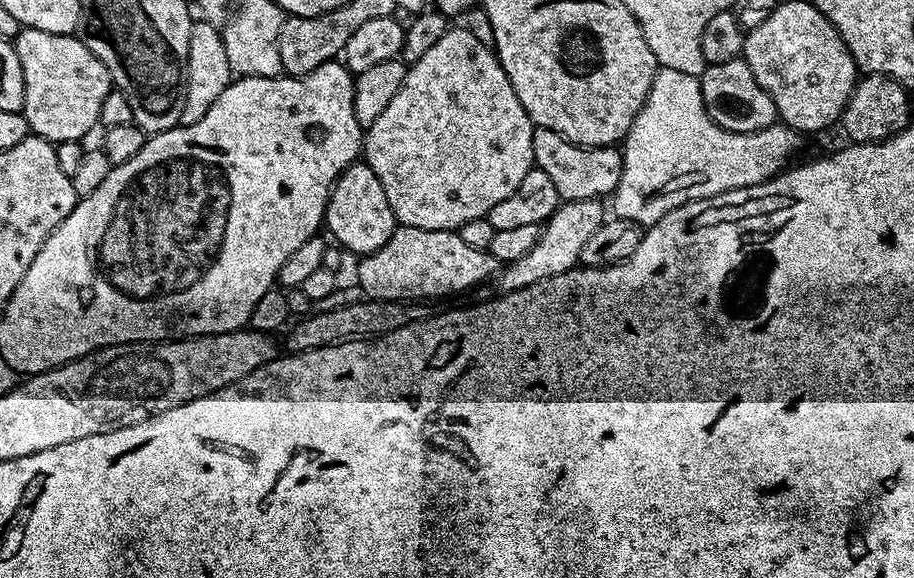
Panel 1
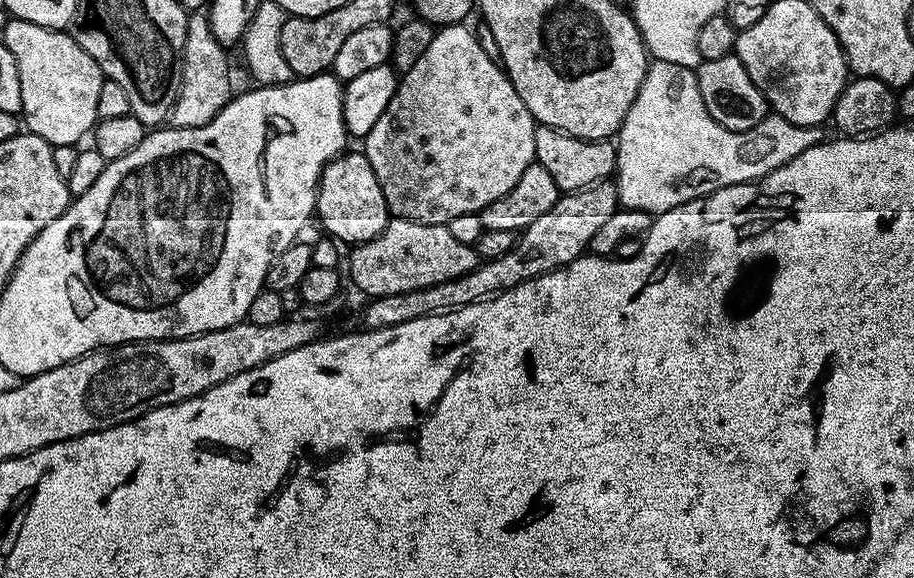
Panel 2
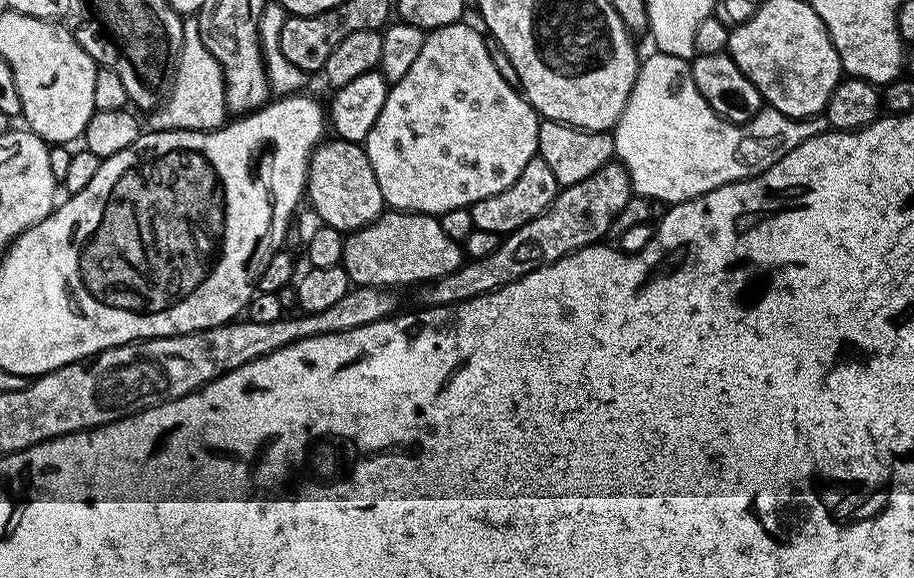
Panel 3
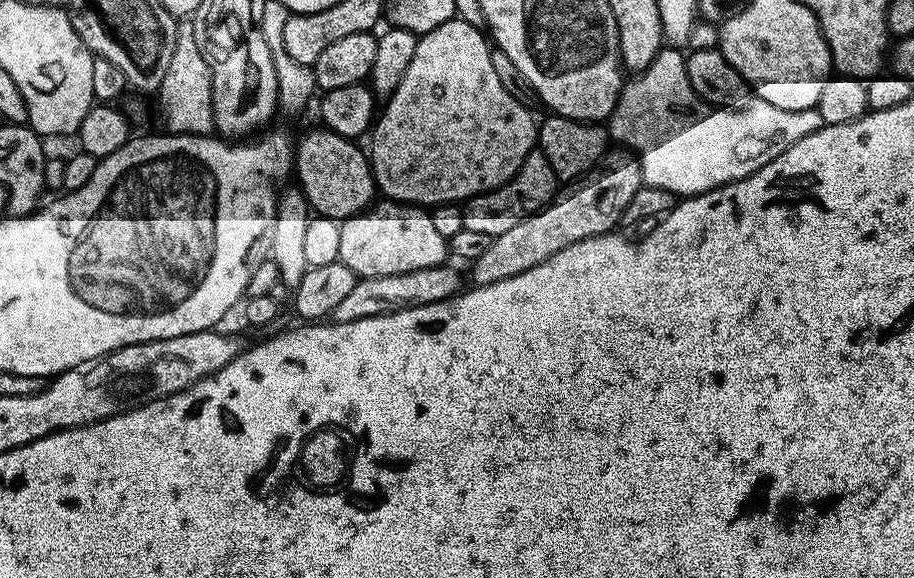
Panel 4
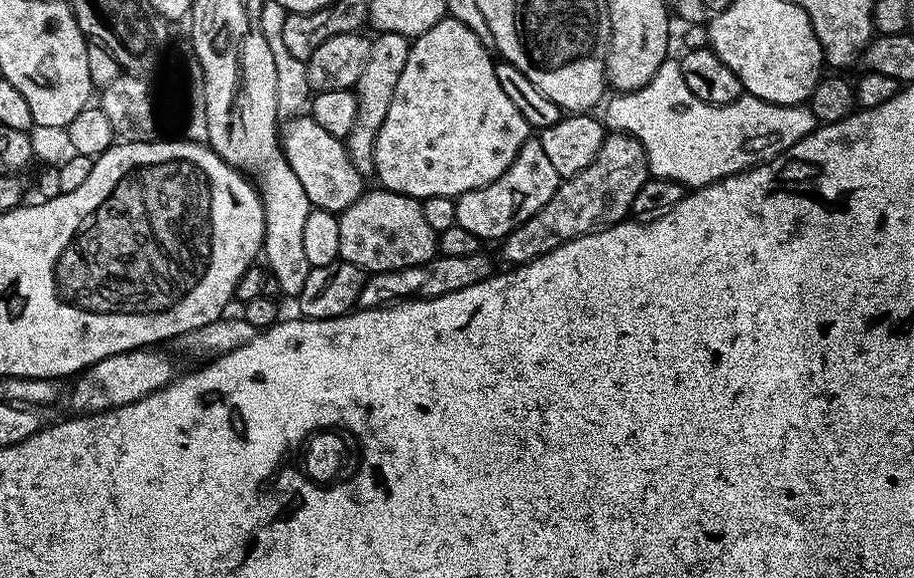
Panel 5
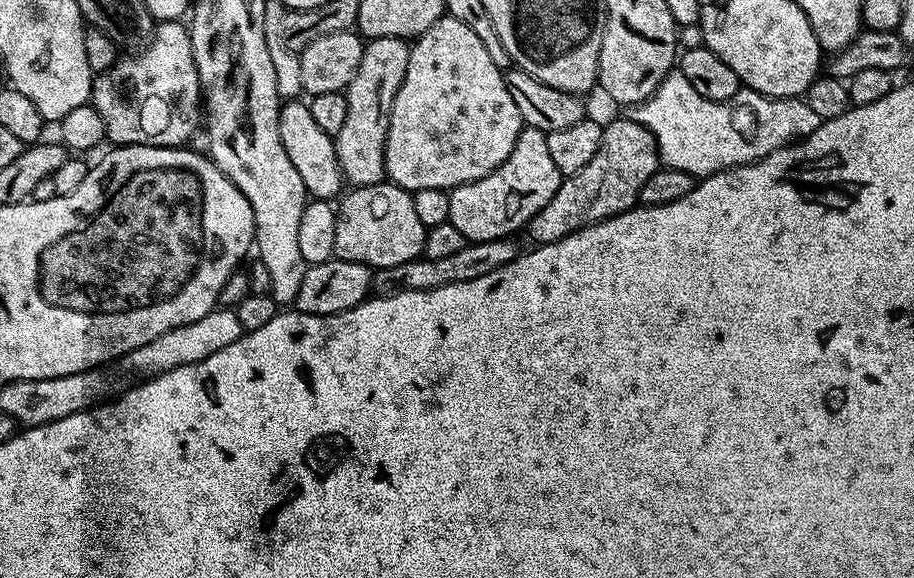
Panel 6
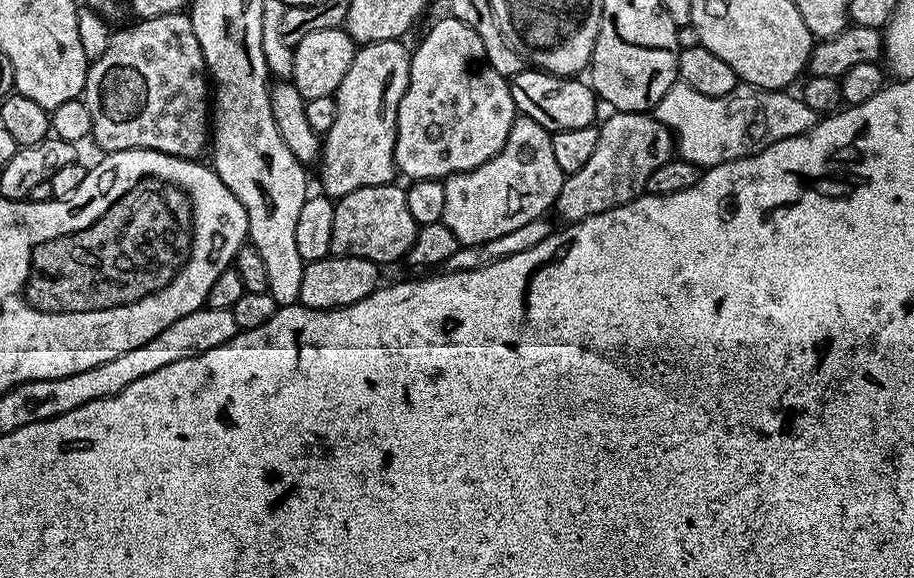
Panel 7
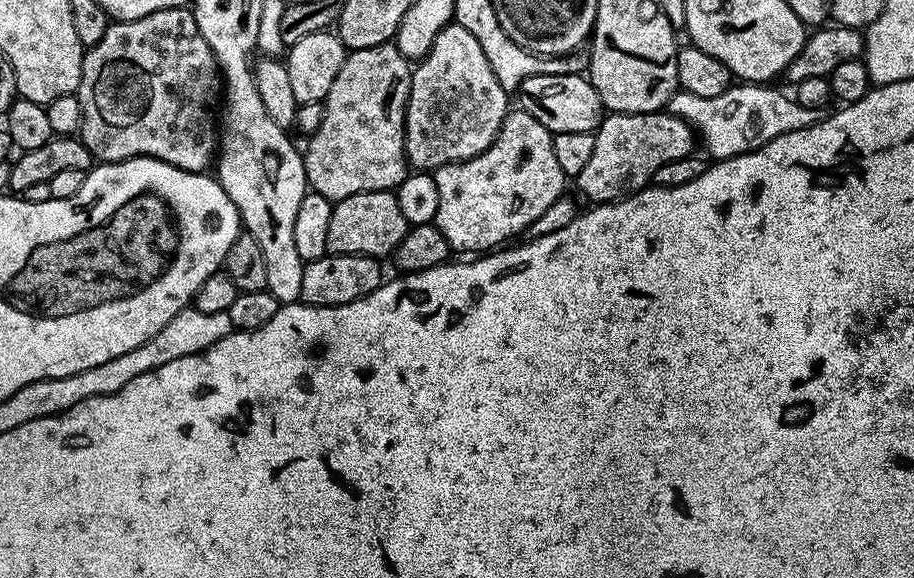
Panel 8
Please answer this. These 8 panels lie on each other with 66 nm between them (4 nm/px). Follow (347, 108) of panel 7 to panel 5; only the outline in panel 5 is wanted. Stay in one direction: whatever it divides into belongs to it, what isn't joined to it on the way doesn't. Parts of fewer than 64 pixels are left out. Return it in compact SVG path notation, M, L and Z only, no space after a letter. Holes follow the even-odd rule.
M381 32L370 43L370 58L366 58L366 66L362 70L362 78L358 78L354 89L358 98L358 118L346 137L348 153L354 166L362 174L373 171L376 159L376 139L382 122L386 122L386 110L390 110L390 102L394 98L394 86L398 86L398 78L402 78L402 69L406 67L406 58L410 47L409 37L402 34Z

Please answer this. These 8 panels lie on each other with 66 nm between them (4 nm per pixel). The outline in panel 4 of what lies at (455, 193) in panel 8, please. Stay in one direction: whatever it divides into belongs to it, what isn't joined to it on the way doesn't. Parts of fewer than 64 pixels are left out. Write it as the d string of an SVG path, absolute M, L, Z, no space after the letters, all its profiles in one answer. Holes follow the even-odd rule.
M538 150L532 151L522 162L522 166L513 176L493 192L483 192L480 196L473 196L463 205L464 228L475 230L481 234L506 234L513 226L518 226L522 218L534 216L540 209L551 202L558 191L558 181L550 162Z

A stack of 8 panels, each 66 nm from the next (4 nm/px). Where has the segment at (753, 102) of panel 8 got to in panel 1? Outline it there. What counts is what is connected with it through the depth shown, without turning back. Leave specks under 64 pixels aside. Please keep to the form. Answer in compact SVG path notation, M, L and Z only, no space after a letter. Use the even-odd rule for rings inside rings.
M660 68L657 71L650 86L647 105L638 117L638 132L639 128L640 144L623 145L624 169L611 197L610 208L611 211L612 208L616 211L613 213L619 219L632 220L641 226L657 224L667 212L688 204L691 200L710 198L735 188L749 188L764 183L789 163L787 160L795 154L798 139L796 129L788 127L783 122L753 132L731 132L718 126L712 121L702 102L699 79L669 68Z

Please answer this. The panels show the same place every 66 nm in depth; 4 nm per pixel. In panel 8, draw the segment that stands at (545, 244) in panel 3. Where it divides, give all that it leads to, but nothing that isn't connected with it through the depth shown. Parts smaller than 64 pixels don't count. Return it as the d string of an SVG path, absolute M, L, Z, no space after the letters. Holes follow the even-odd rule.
M671 110L642 114L614 112L605 115L595 133L593 154L582 174L574 177L574 184L586 199L592 200L588 202L596 206L641 192L652 184L654 174L658 174L659 168L666 166L666 162L693 155L698 148L695 131Z

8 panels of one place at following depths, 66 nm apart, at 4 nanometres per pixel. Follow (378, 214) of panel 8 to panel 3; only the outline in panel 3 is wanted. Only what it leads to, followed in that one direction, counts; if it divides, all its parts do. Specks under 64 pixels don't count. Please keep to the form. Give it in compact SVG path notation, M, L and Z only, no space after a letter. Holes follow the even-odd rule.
M386 210L365 228L344 236L340 264L353 285L401 290L407 284L423 286L456 272L465 260L463 247L457 241L446 238L437 217Z

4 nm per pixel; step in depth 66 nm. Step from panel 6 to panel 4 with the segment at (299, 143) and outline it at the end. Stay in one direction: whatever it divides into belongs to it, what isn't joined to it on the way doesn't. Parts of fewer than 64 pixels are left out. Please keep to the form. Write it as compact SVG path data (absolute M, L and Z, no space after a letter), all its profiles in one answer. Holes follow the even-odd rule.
M317 126L313 132L306 133L300 144L298 140L294 148L294 176L300 179L299 191L303 192L313 213L341 221L347 216L357 216L373 203L378 192L376 179L372 176L372 165L365 149L363 152L358 145L356 140L347 140L344 136L329 132L323 126Z

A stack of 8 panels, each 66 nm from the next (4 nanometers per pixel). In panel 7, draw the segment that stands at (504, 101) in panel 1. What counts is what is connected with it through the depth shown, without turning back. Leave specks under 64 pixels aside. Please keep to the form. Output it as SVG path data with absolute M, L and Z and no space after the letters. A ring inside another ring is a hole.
M451 14L425 34L411 53L410 78L398 106L394 158L401 177L444 180L494 158L518 115L508 80L486 58L482 38Z

